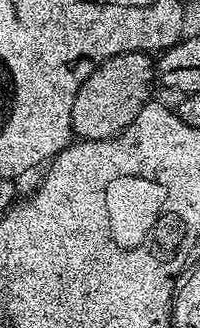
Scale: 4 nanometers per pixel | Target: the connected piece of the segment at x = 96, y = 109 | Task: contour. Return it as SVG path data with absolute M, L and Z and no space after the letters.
M132 51L111 57L103 61L79 85L79 93L75 93L75 101L71 105L71 121L73 133L81 141L98 141L113 139L120 131L127 129L135 117L139 117L139 109L150 102L155 87L155 59L152 54L143 51Z

